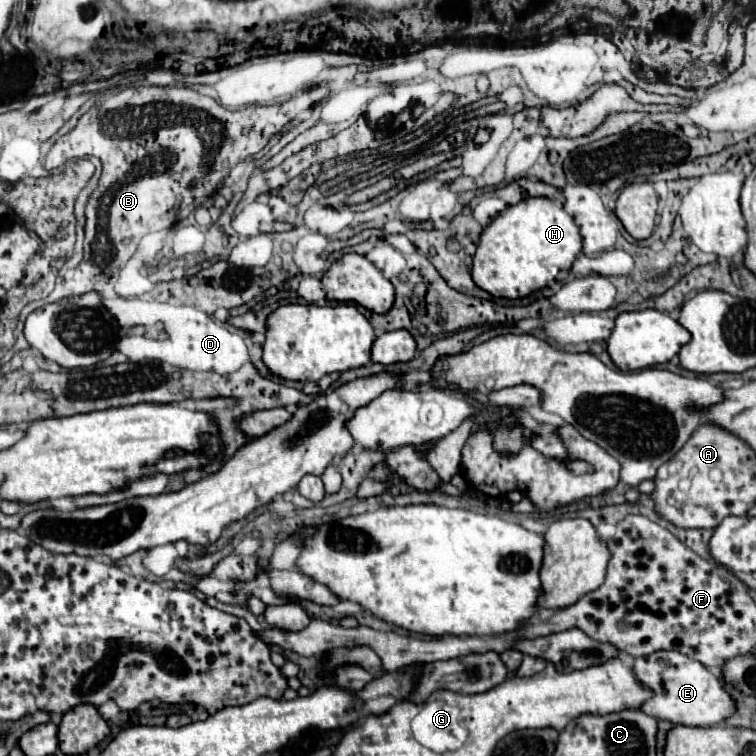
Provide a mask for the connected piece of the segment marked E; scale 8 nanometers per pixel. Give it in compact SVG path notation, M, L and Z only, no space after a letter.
M661 650L649 656L641 656L633 666L635 674L639 674L639 680L647 682L647 686L655 690L655 698L647 700L639 708L653 718L663 718L685 726L715 726L733 716L737 710L737 702L723 688L719 676L677 650Z

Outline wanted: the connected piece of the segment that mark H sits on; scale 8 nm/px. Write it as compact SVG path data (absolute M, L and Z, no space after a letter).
M527 198L515 206L507 206L481 234L481 242L473 256L471 274L475 284L497 298L525 298L527 294L545 288L557 278L561 270L569 270L577 254L581 252L581 234L575 220L563 210L561 202L549 198Z

